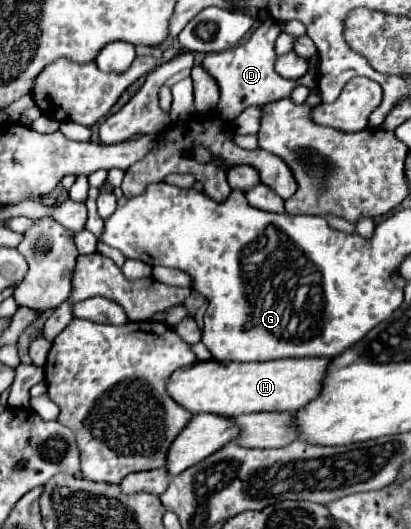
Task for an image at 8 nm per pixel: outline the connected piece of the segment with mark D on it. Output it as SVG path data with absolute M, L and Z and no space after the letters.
M267 20L267 30L257 28L249 40L245 40L243 44L235 46L235 50L231 50L229 58L225 54L227 50L223 50L219 54L207 54L205 56L203 66L217 80L219 90L221 90L221 100L219 100L217 112L221 118L225 118L225 122L233 124L235 118L249 106L263 106L267 102L275 102L279 98L285 98L297 86L307 86L309 90L313 90L317 86L313 72L307 72L303 78L297 78L297 80L281 78L275 72L275 60L277 60L275 40L277 40L279 32L281 32L279 22Z

